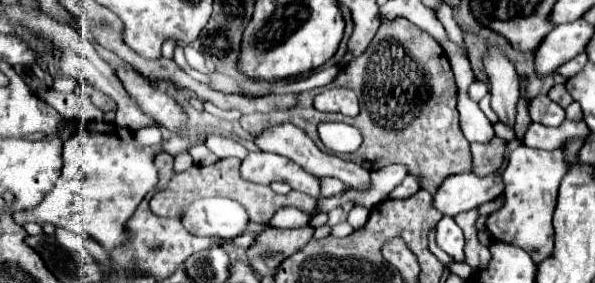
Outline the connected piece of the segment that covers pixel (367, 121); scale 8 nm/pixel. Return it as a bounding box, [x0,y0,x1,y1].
[239,17,471,193]

